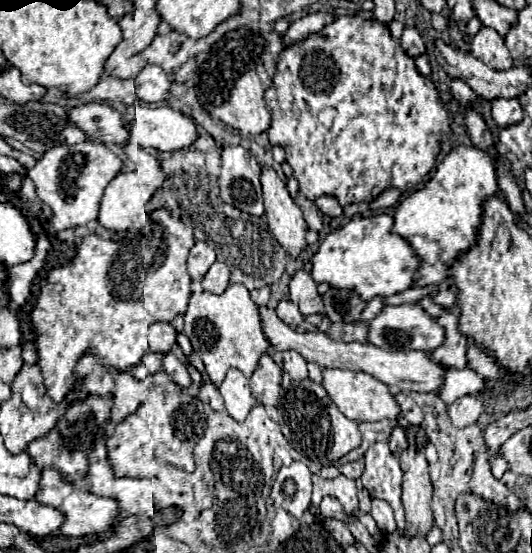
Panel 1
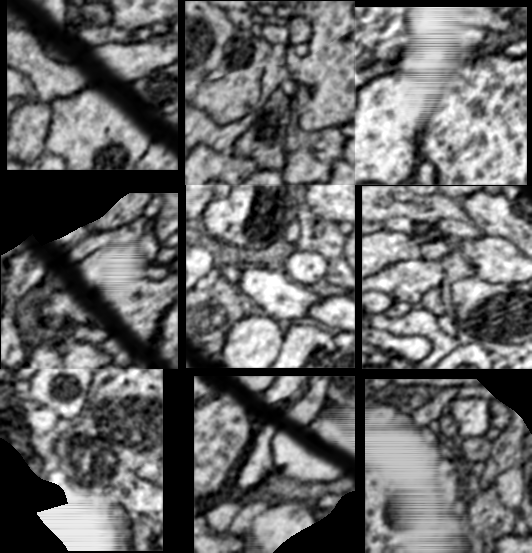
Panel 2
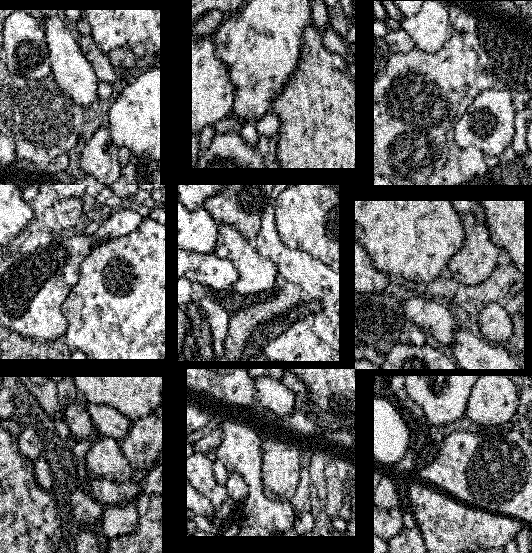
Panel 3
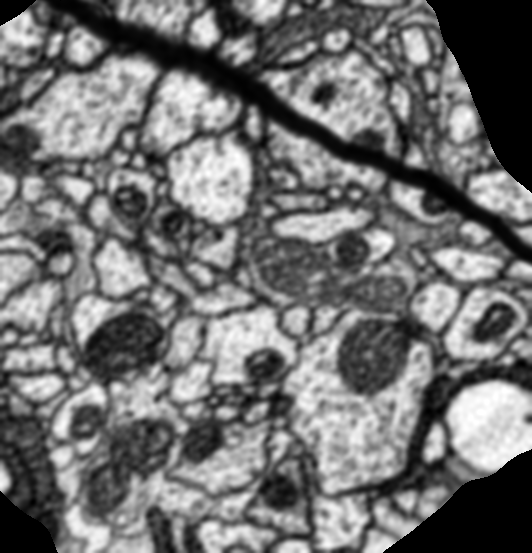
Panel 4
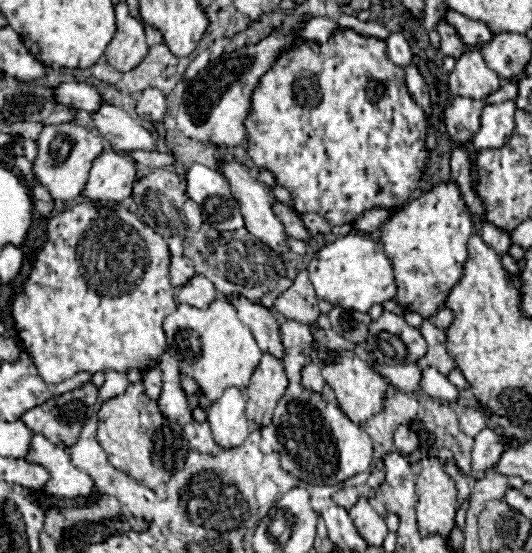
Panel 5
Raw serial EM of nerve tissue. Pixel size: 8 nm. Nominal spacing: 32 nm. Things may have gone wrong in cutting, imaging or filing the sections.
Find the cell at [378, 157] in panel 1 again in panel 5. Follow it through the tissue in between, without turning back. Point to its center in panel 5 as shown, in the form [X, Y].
[337, 125]

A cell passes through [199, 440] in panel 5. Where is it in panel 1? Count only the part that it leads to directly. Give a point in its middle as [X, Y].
[209, 393]

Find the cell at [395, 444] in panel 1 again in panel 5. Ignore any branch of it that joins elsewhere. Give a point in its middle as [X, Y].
[404, 439]

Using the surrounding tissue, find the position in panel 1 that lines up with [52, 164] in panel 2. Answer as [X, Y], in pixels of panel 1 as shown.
[238, 378]

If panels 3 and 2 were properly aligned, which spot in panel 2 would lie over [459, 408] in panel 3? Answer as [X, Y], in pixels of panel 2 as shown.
[274, 389]

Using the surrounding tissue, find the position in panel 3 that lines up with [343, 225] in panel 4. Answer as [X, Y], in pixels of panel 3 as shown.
[55, 43]

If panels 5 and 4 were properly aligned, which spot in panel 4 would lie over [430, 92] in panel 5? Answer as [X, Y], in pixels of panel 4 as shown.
[283, 47]

